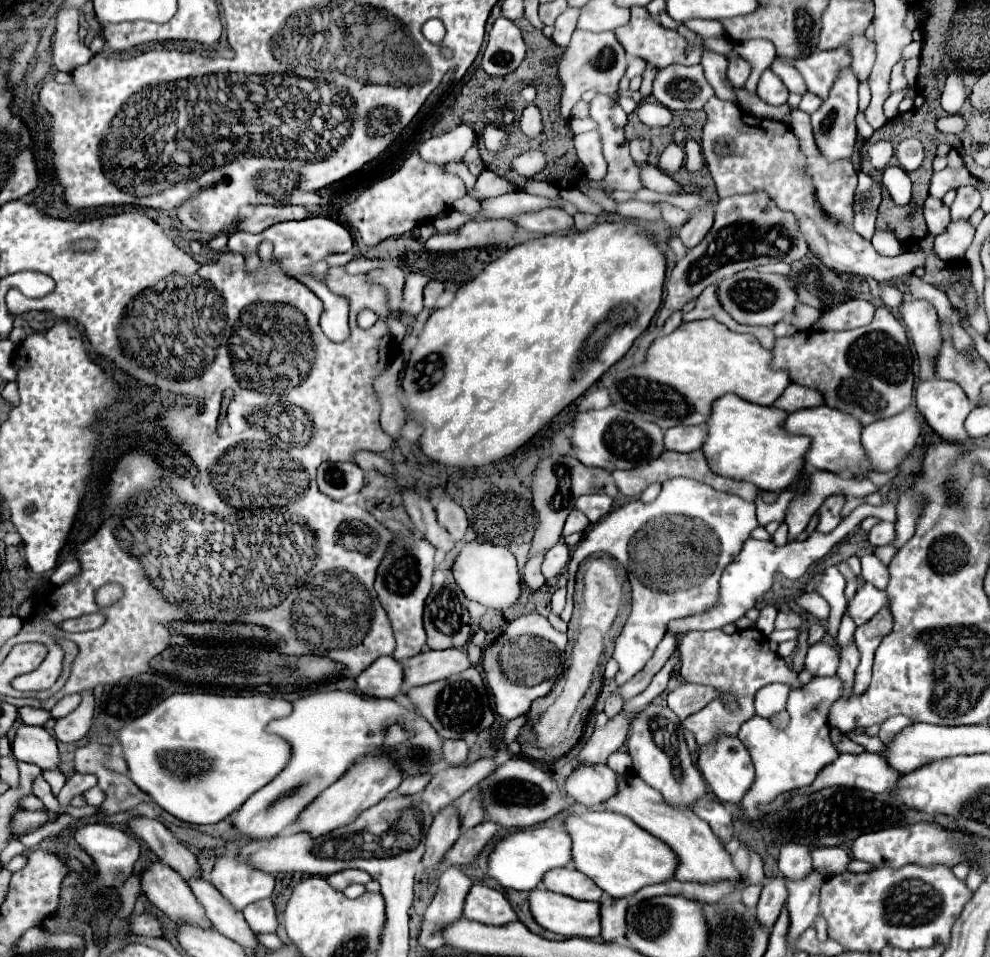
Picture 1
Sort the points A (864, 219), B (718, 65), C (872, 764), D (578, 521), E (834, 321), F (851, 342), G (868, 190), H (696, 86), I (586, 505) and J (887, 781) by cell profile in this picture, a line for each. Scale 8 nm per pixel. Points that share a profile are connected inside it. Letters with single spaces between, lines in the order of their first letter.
A G
B
C J
D
E
F
H
I

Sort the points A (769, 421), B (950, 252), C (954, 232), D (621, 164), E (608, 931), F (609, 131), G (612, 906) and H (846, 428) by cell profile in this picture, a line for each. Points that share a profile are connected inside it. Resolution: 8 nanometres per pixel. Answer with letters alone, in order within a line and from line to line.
A
B C
D F
E G
H

